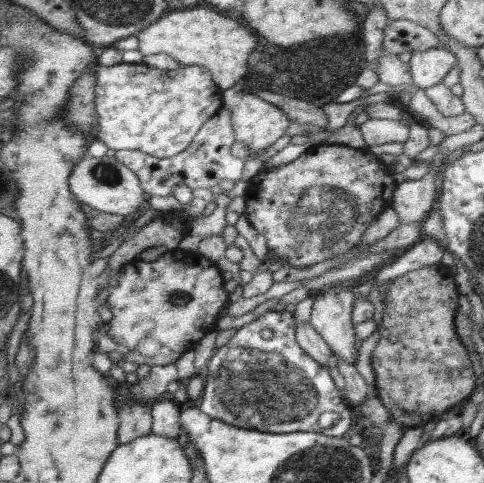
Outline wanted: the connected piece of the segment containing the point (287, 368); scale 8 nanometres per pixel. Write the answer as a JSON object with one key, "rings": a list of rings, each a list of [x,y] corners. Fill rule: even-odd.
{"rings":[[[291,308],[285,311],[265,311],[238,330],[228,344],[216,349],[207,363],[202,394],[195,401],[198,409],[209,417],[239,428],[257,428],[258,431],[272,433],[318,432],[343,437],[353,424],[350,405],[335,386],[328,368],[321,366],[297,345],[295,322]],[[327,411],[338,412],[340,420],[329,428],[321,428],[318,424],[319,416]]]}

